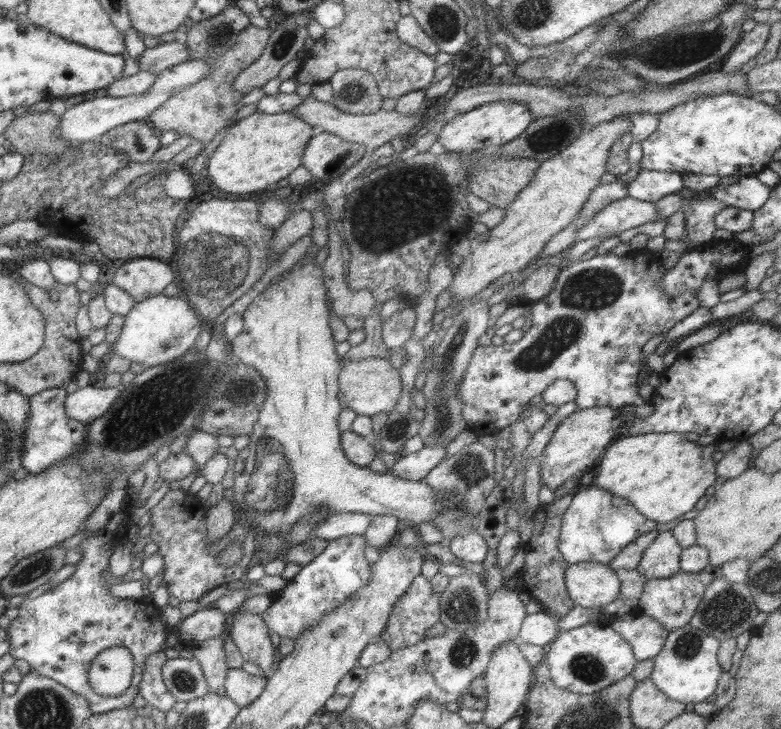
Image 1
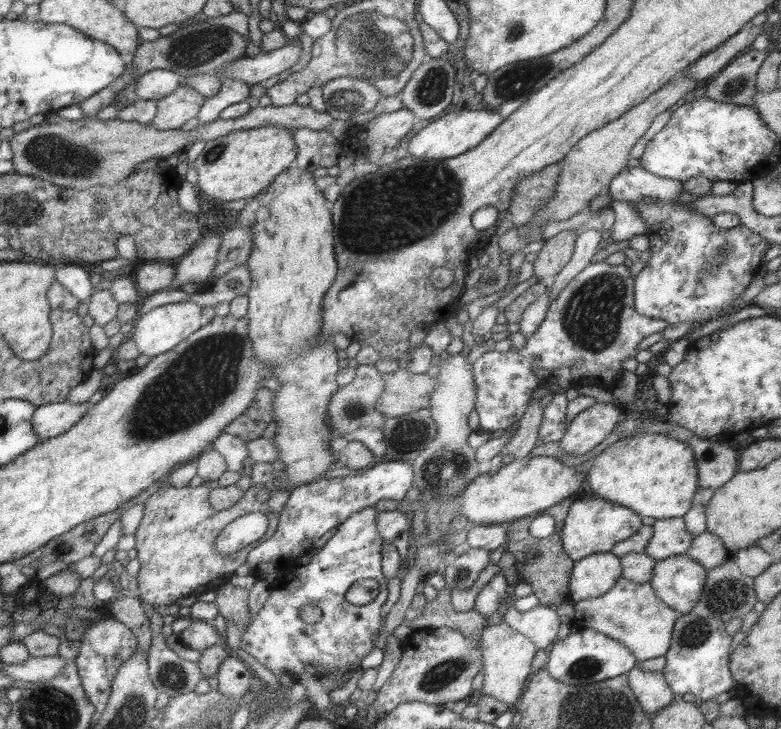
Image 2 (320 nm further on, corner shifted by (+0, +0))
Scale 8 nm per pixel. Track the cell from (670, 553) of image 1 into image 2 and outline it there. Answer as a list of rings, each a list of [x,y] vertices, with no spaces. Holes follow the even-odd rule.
[[[683,517],[655,519],[651,528],[651,538],[644,548],[648,557],[658,561],[686,554],[692,534],[687,532]]]

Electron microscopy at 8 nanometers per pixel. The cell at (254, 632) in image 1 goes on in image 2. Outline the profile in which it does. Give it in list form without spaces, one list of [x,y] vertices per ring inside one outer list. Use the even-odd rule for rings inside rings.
[[[228,582],[220,584],[215,592],[214,602],[219,614],[227,620],[236,622],[243,630],[251,620],[251,614],[247,609],[248,592]]]

